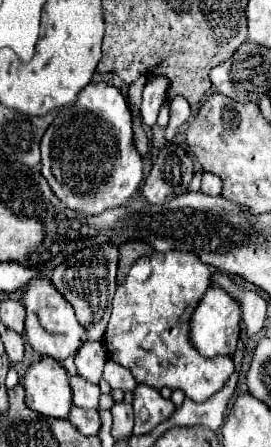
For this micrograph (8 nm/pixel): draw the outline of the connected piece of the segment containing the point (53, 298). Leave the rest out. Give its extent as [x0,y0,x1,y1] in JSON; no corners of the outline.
[23,277,85,361]

